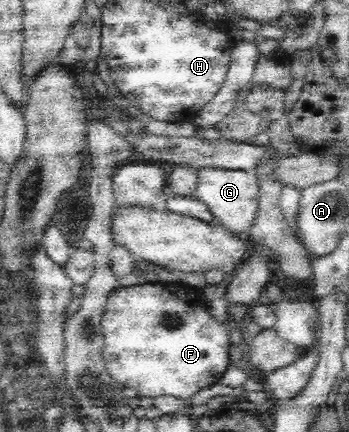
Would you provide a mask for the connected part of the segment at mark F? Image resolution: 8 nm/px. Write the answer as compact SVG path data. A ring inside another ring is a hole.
M164 277L158 283L119 286L107 298L104 311L101 326L105 367L119 386L135 389L139 398L172 396L189 401L198 391L219 382L229 365L228 325L211 317L207 301L198 291L176 279Z

